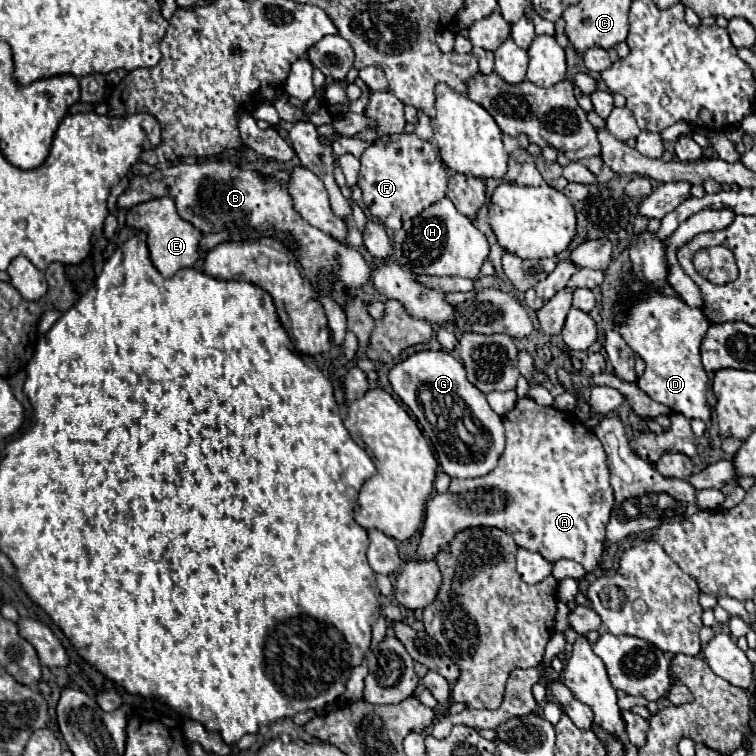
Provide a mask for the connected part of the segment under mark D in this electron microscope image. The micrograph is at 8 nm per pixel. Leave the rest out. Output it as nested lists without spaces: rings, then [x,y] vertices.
[[[649,294],[643,300],[635,302],[635,306],[627,312],[627,318],[615,330],[625,338],[625,342],[637,352],[647,368],[643,376],[639,376],[637,386],[655,402],[661,402],[671,408],[671,412],[679,412],[685,418],[693,420],[709,420],[711,410],[705,400],[707,392],[707,372],[701,366],[699,346],[709,328],[709,320],[701,310],[689,308],[675,296]]]

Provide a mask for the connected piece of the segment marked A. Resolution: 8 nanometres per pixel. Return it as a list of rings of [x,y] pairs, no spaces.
[[[527,396],[519,398],[513,410],[503,416],[503,424],[507,446],[497,468],[481,478],[453,478],[447,492],[435,494],[427,500],[425,524],[415,560],[429,560],[429,556],[435,558],[437,552],[449,546],[449,540],[453,540],[453,536],[465,528],[493,526],[511,534],[521,548],[539,552],[549,562],[569,558],[579,562],[587,572],[595,570],[603,554],[605,526],[613,508],[613,488],[609,484],[609,468],[603,444],[575,414],[555,410],[551,406],[539,406]]]

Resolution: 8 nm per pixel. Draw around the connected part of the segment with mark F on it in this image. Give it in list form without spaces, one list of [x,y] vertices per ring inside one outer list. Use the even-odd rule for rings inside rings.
[[[389,134],[377,138],[361,156],[361,178],[357,186],[363,192],[363,204],[383,226],[399,230],[409,218],[445,198],[449,174],[439,158],[439,148],[415,134]]]

